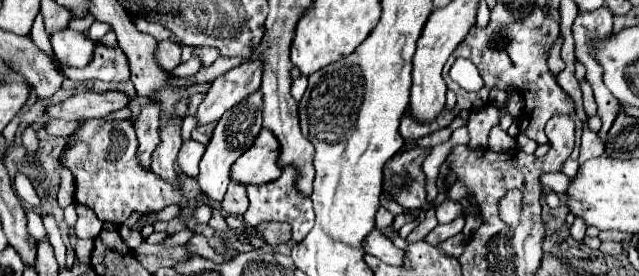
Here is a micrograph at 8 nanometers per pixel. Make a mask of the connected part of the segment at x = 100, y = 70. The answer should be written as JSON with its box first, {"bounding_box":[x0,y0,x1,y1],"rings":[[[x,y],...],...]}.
{"bounding_box":[63,44,129,82],"rings":[[[105,44],[95,46],[93,62],[85,68],[69,68],[63,66],[63,74],[71,80],[83,82],[83,80],[103,80],[103,82],[127,82],[129,80],[129,64],[127,56],[121,52],[119,46],[111,48]]]}

